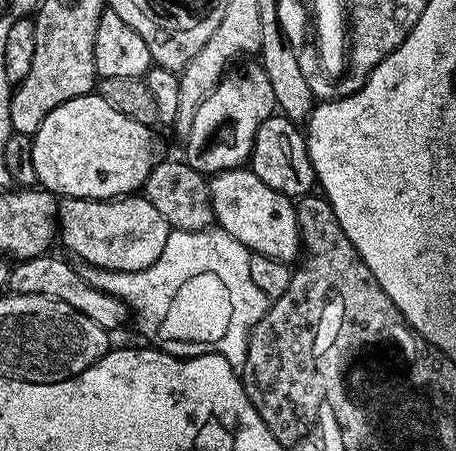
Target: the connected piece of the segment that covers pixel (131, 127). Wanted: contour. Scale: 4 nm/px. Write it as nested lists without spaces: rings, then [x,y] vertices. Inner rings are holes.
[[[97,93],[73,97],[65,105],[57,105],[37,129],[33,137],[33,165],[37,168],[38,186],[56,197],[68,199],[121,199],[142,192],[149,173],[165,158],[163,143],[155,127],[141,125],[133,117],[125,117],[113,109]]]

